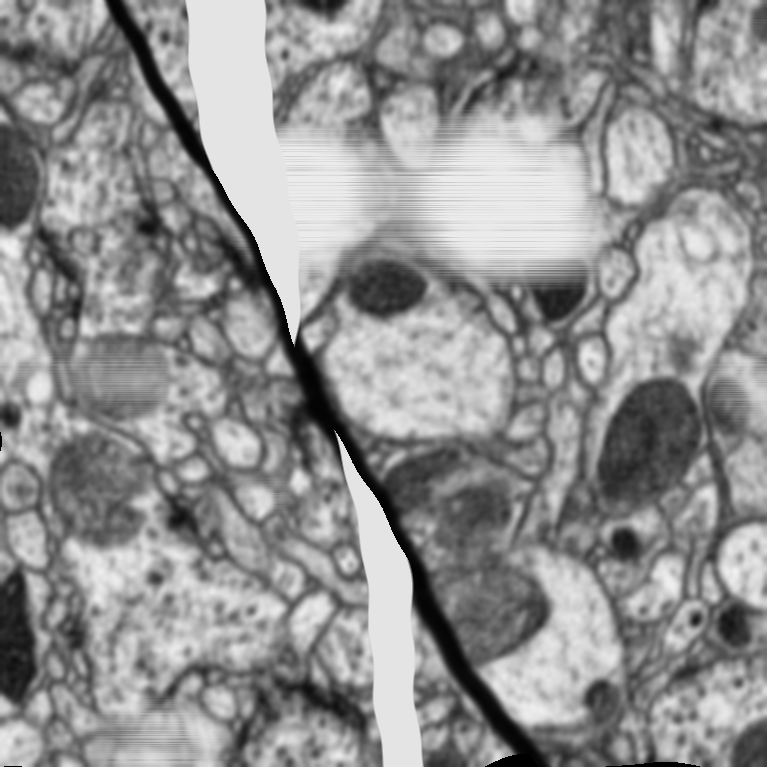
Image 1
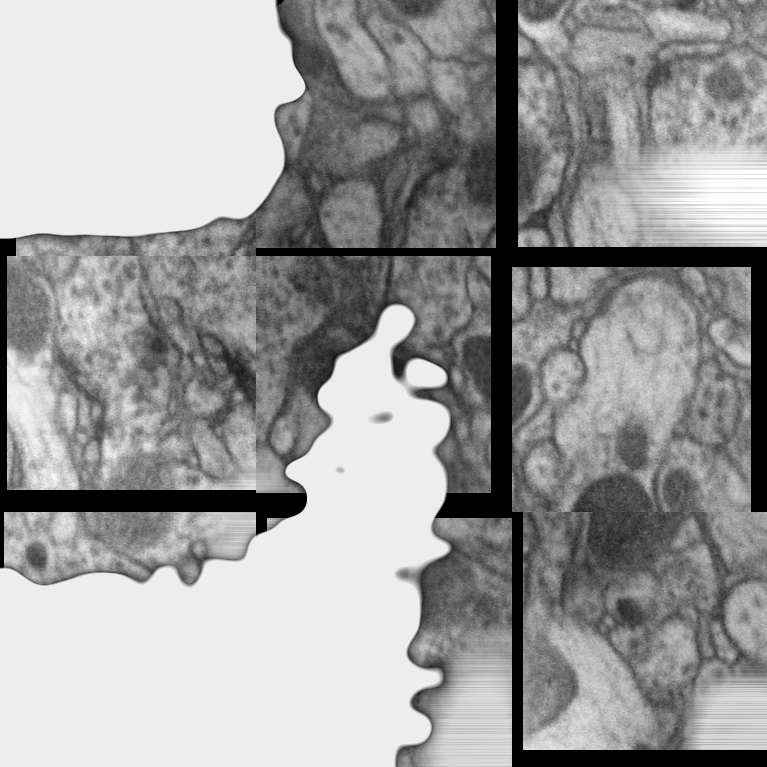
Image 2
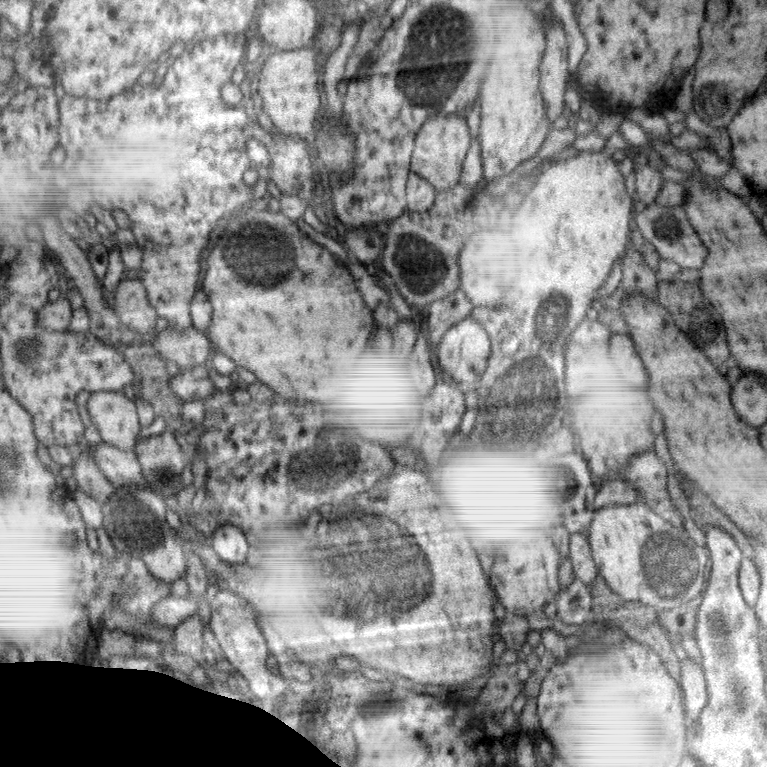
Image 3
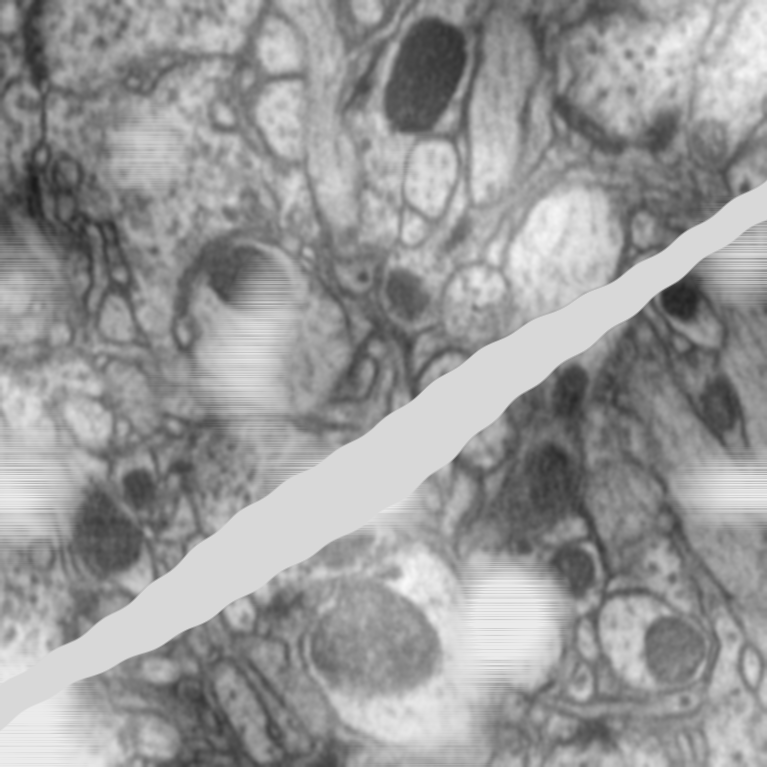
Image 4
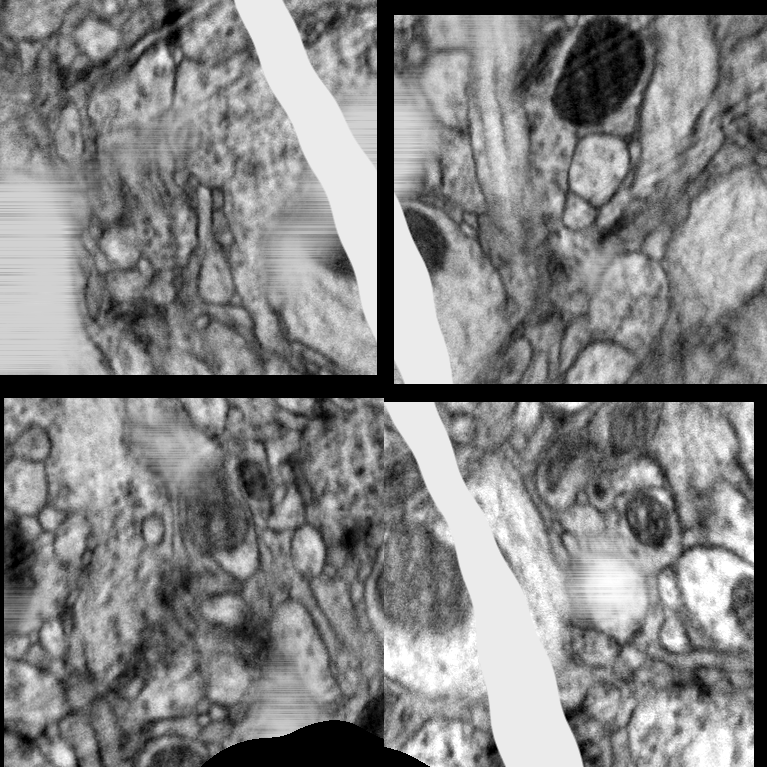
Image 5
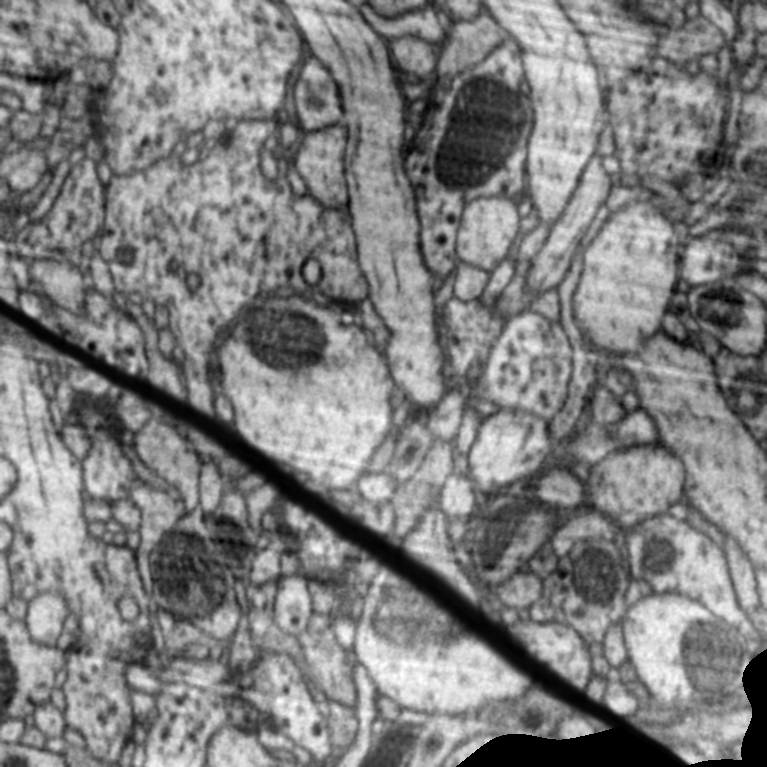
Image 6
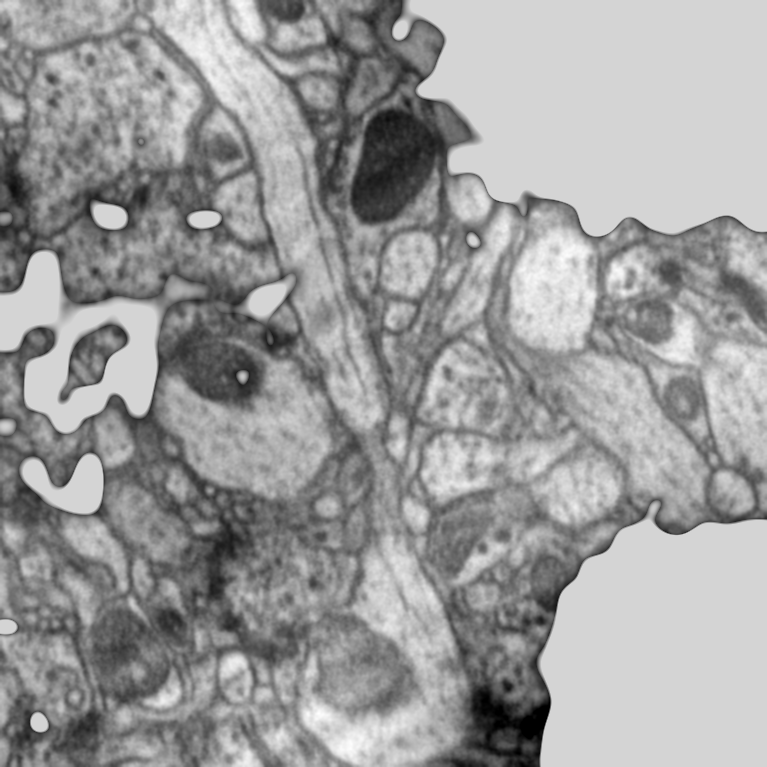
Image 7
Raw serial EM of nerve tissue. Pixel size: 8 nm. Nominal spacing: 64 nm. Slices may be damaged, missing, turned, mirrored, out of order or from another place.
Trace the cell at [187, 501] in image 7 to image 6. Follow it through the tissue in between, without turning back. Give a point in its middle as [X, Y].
[243, 236]

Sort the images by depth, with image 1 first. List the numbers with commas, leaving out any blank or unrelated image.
1, 2, 3, 4, 5, 6, 7

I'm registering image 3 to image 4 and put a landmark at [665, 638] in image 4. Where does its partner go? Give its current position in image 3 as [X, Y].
[659, 554]

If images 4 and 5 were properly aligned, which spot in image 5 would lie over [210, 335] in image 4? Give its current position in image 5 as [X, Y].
[303, 299]

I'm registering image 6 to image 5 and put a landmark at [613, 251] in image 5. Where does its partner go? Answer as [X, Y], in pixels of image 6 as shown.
[507, 314]

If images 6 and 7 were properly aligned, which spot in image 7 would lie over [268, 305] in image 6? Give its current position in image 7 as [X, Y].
[204, 343]

